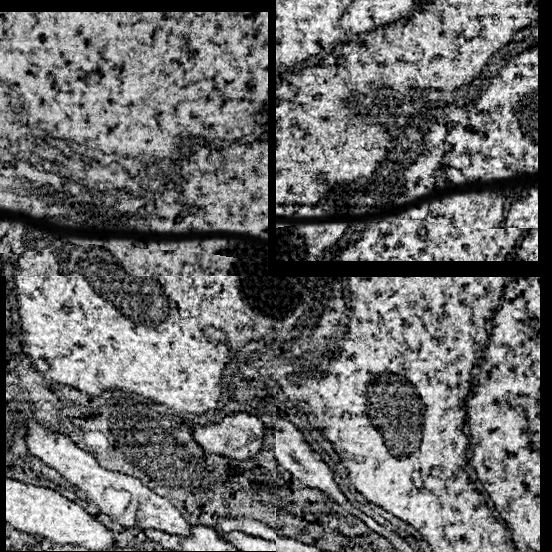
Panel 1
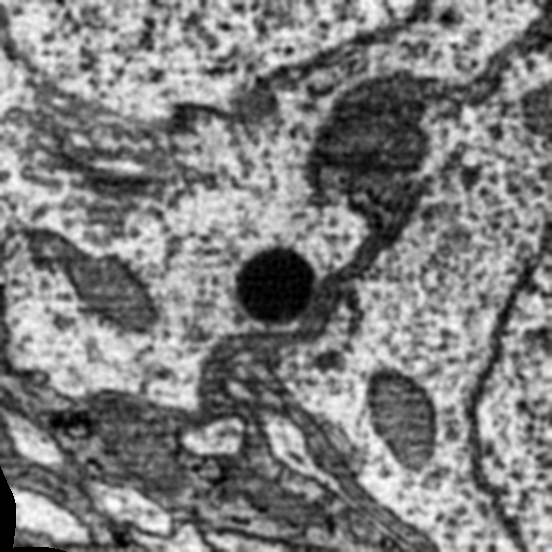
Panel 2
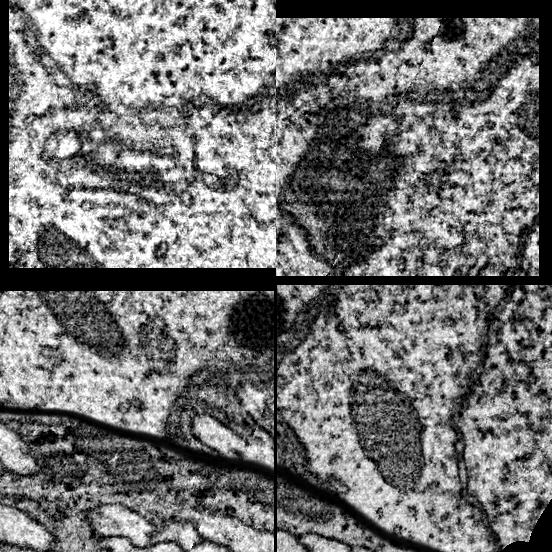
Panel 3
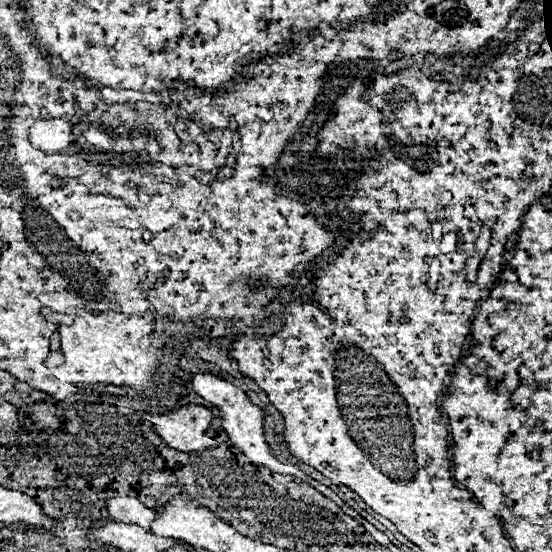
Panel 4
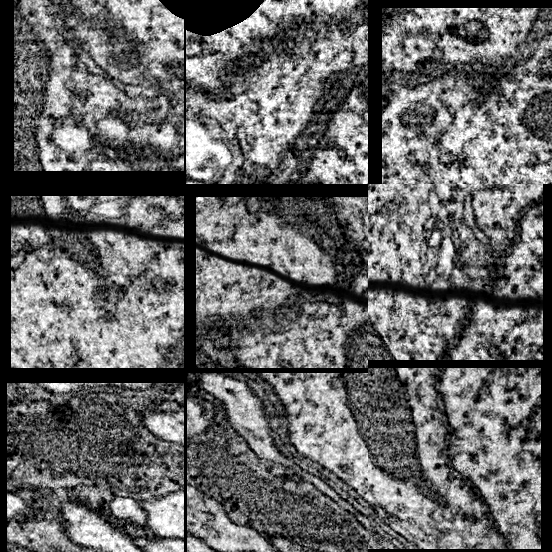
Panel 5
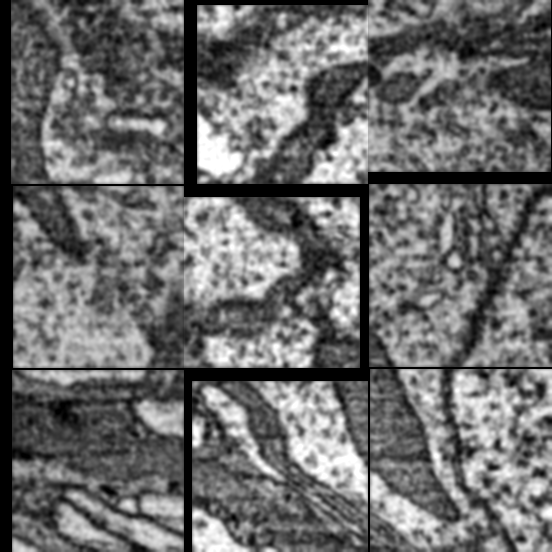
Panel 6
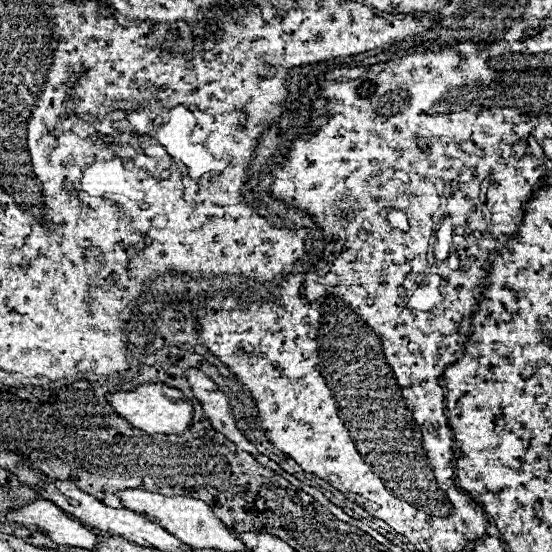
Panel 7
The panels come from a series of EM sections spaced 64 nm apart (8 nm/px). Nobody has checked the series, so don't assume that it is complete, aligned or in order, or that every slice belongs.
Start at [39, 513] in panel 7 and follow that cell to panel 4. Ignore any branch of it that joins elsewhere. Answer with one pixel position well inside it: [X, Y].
[147, 546]

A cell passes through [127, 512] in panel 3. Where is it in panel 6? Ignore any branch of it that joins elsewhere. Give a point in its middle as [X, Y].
[128, 505]

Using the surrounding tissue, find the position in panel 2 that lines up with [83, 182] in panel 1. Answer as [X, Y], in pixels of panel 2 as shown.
[94, 156]

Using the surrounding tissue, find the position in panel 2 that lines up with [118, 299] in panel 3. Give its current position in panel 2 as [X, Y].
[138, 265]

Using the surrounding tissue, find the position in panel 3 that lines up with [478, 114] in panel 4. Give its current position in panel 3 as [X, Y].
[477, 129]

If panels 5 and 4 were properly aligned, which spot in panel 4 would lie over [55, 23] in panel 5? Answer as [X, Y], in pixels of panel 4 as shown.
[34, 23]

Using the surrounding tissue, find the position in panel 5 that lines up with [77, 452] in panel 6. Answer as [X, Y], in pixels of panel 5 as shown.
[74, 453]

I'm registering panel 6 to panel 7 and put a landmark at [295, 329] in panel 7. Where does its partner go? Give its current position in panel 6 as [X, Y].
[286, 341]

